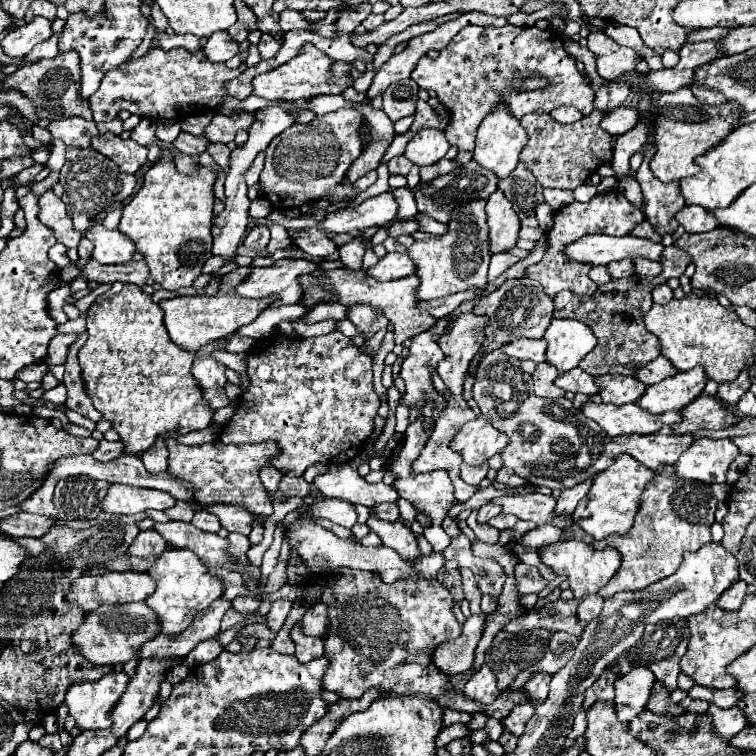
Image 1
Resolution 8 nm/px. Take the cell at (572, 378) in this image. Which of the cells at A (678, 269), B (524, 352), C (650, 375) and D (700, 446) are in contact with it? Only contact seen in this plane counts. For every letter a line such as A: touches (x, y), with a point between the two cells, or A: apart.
A: touches (586, 371)
B: apart
C: apart
D: apart

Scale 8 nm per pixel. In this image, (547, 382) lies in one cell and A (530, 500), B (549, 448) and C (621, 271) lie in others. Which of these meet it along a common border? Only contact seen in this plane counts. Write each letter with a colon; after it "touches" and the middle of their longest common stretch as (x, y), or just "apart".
A: apart
B: touches (542, 396)
C: apart

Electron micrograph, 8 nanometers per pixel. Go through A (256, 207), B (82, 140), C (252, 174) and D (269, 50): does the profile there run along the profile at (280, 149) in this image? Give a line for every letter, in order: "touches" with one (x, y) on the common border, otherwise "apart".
A: touches (269, 201)
B: apart
C: touches (263, 166)
D: apart

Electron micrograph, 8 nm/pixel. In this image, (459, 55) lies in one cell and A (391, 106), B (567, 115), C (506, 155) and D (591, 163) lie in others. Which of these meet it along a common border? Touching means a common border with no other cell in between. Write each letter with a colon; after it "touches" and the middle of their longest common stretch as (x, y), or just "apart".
A: touches (415, 81)
B: touches (570, 106)
C: touches (489, 114)
D: touches (534, 113)

